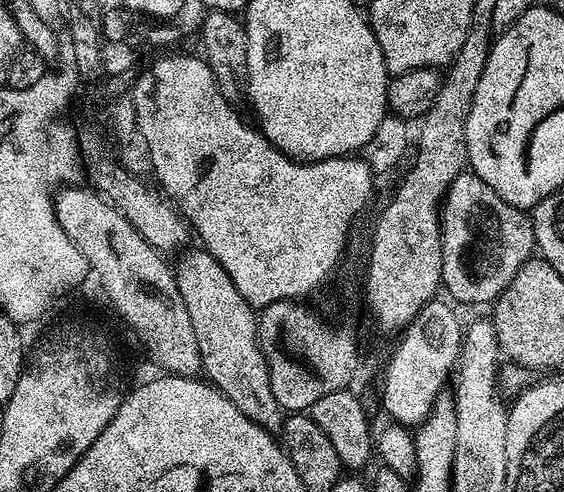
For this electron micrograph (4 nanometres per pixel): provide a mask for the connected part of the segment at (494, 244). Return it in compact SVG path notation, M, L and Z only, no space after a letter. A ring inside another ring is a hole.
M461 173L452 181L442 200L441 228L441 286L455 304L493 304L536 251L531 216L508 205L473 173Z

